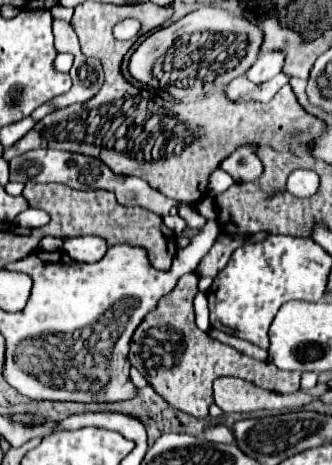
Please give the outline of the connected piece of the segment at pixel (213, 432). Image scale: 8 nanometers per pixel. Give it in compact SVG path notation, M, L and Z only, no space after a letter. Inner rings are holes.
M210 426L204 430L204 438L208 438L210 442L222 442L222 444L232 444L234 438L232 438L232 430L228 426Z

